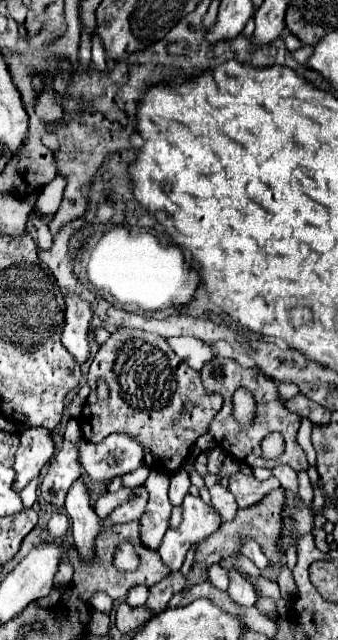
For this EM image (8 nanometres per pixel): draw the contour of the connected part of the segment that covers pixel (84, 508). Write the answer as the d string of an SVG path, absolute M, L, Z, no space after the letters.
M77 479L69 493L67 493L67 501L65 501L65 509L67 509L67 515L71 517L73 523L73 539L75 539L75 545L81 553L81 557L91 563L93 557L95 557L95 551L93 551L93 539L97 535L97 529L101 527L99 525L99 519L89 503L89 491L83 483L83 479Z

